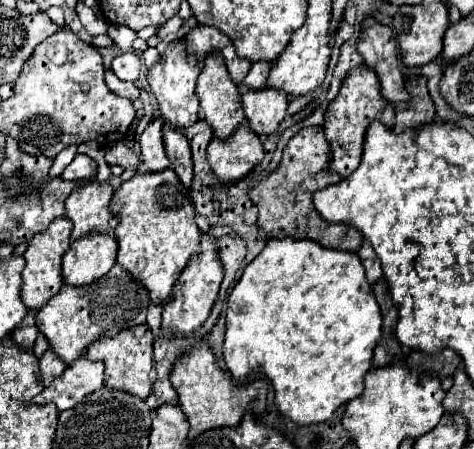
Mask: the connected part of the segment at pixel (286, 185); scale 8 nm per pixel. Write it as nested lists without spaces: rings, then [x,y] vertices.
[[[305,127],[289,139],[283,149],[283,159],[279,167],[251,189],[251,201],[259,209],[259,227],[267,233],[267,237],[313,239],[329,249],[353,253],[359,251],[363,235],[349,223],[327,223],[313,205],[315,191],[341,181],[337,173],[329,171],[329,161],[331,145],[325,139],[323,127]]]

